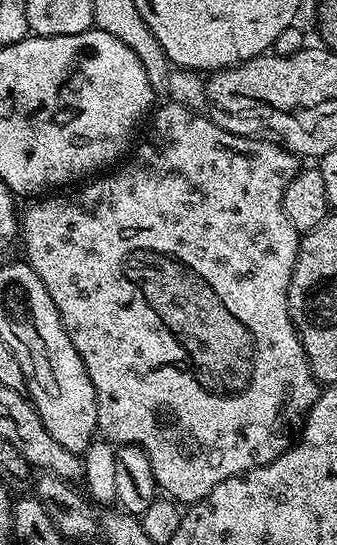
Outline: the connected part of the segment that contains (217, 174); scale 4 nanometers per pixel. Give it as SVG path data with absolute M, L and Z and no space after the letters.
M172 102L165 104L164 108L156 107L154 109L153 115L150 117L150 120L152 119L151 125L149 125L150 120L146 125L146 128L148 127L147 137L145 137L143 141L141 141L142 139L138 141L138 144L140 143L139 149L137 149L137 144L134 151L130 153L130 156L132 155L131 161L129 161L129 156L126 162L120 163L114 170L108 171L106 174L100 175L98 178L79 186L84 186L84 188L76 187L74 190L67 190L62 194L47 194L42 198L36 199L34 201L36 204L33 205L27 213L25 211L22 213L21 240L23 236L23 248L27 251L27 256L25 256L26 263L31 265L31 269L37 274L37 278L41 278L41 282L45 282L45 290L49 290L49 298L53 298L53 306L57 306L57 314L61 318L61 322L65 326L65 330L69 334L69 338L73 342L77 354L81 354L81 362L85 362L85 370L93 382L93 390L97 398L98 435L102 437L104 441L110 441L111 444L115 446L134 444L135 447L143 449L143 451L147 453L147 457L151 460L156 485L158 485L162 491L164 488L164 490L168 492L164 493L166 493L172 501L178 502L183 506L190 506L199 500L206 500L208 494L213 490L213 486L225 482L225 478L240 476L243 472L265 466L269 462L277 459L282 452L286 452L293 443L291 423L293 423L294 420L296 420L296 422L302 421L304 417L306 417L308 410L317 402L321 385L311 372L303 344L299 341L297 330L289 318L289 306L287 305L287 291L289 290L289 282L291 281L291 275L297 262L301 234L293 226L293 222L289 222L289 218L285 214L283 199L285 198L285 188L289 186L289 182L293 182L293 178L301 170L300 157L296 156L294 152L290 152L288 148L284 148L282 143L276 142L274 139L254 140L251 136L238 136L237 133L226 132L221 125L214 124L211 120L206 120L206 115L191 112L189 109Z

